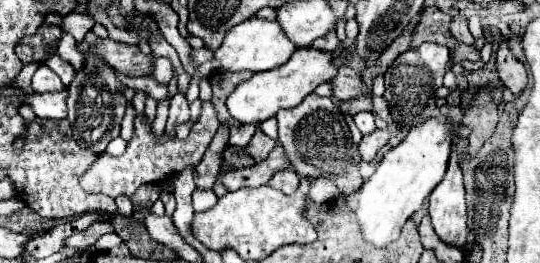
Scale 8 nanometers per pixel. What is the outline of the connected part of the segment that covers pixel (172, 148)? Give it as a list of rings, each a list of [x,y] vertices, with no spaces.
[[[204,102],[202,104],[202,114],[200,114],[198,122],[192,126],[190,136],[186,140],[156,138],[152,134],[152,128],[146,124],[144,116],[138,114],[136,120],[134,120],[134,136],[128,142],[126,152],[122,156],[118,156],[118,158],[108,156],[106,152],[102,152],[98,162],[90,166],[90,170],[84,174],[84,178],[80,178],[80,184],[88,192],[100,192],[100,194],[112,196],[112,198],[118,198],[120,195],[132,196],[138,190],[140,184],[164,180],[164,178],[172,176],[174,172],[184,170],[186,164],[194,164],[196,166],[200,162],[200,158],[204,156],[206,146],[214,138],[218,126],[220,126],[220,122],[216,118],[216,110],[214,110],[212,102]]]

